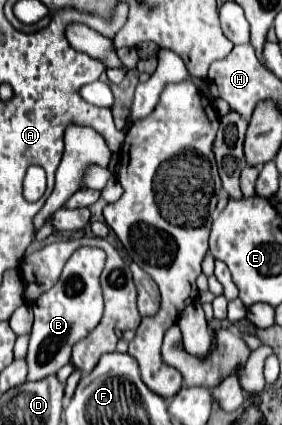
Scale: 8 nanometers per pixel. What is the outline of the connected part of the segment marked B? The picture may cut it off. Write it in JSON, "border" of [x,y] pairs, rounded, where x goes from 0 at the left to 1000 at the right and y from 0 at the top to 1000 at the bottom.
{"border":[[[284,581],[241,609],[213,661],[142,699],[121,718],[121,769],[99,807],[99,896],[142,896],[191,882],[220,859],[248,849],[262,802],[298,798],[333,765],[355,755],[369,732],[369,708],[355,689],[348,652],[369,633],[369,591],[340,581]]]}

